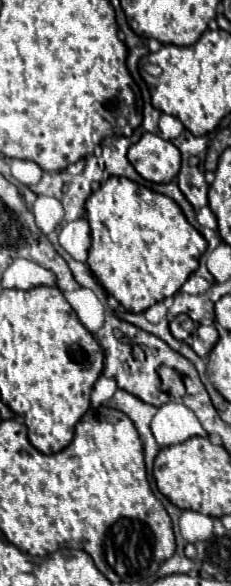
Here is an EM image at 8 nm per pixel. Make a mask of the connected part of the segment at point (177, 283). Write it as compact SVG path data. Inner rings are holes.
M111 176L97 192L89 196L85 208L91 226L87 264L107 294L115 296L129 312L145 312L149 306L175 296L187 278L199 268L199 258L207 250L207 240L187 222L183 210L169 196L135 184L133 180Z

